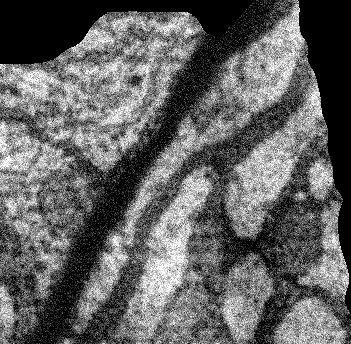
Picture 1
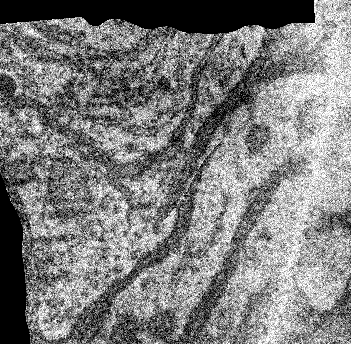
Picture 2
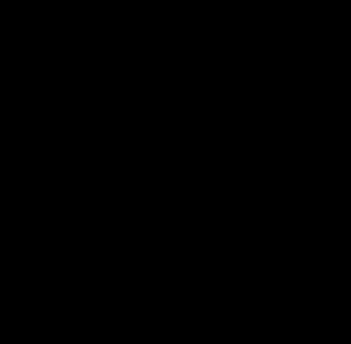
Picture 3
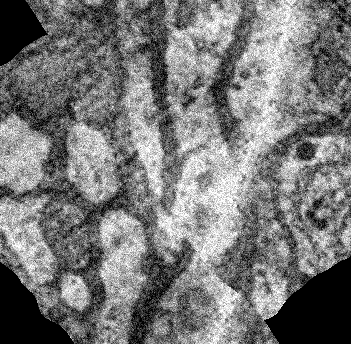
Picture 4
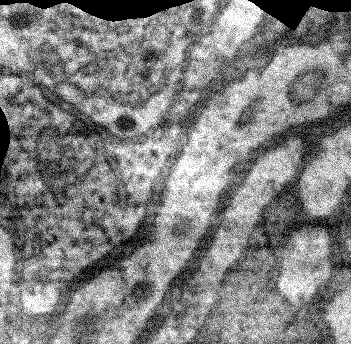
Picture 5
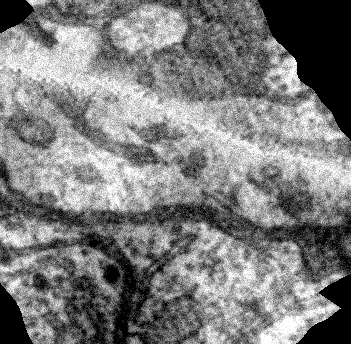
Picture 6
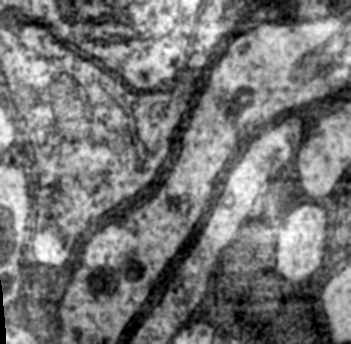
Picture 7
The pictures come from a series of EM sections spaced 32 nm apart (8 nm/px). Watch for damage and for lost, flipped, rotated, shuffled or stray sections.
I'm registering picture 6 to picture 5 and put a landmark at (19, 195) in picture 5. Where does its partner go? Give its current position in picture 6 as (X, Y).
(223, 340)

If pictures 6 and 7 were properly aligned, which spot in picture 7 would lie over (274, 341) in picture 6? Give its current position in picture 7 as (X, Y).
(10, 193)

